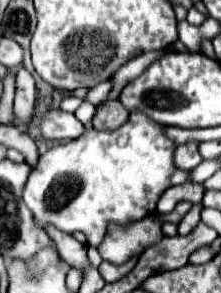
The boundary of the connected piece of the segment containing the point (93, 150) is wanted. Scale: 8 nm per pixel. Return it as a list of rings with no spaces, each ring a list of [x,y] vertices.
[[[132,111],[128,121],[114,131],[90,129],[78,139],[56,145],[44,153],[28,177],[24,187],[24,203],[34,213],[40,227],[52,223],[64,233],[82,231],[86,233],[88,243],[98,247],[108,223],[128,223],[128,193],[136,193],[136,213],[132,213],[132,221],[136,221],[156,211],[156,203],[168,187],[190,181],[190,171],[182,171],[174,165],[174,149],[176,143],[164,133],[164,125],[152,121],[142,111]]]

